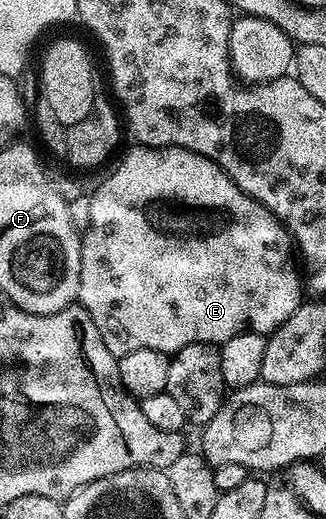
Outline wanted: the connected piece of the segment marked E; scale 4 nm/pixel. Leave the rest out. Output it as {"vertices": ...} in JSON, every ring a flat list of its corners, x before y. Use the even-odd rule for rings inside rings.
{"vertices":[[134,145,134,150,129,150,125,154,125,159,102,180,97,186,97,191,93,194,93,199,89,202,89,227,84,227,83,237,81,239,81,267,79,268,79,292,77,297,79,304,91,316,91,320,95,320,95,328,99,328,99,336,103,336,103,344,107,344,107,348,114,356,120,356,127,352,135,352,135,348,155,348,159,352,167,355,174,355,178,350,182,350,187,344,195,344,196,342,207,342,210,344,220,344,231,340,231,336,239,336,247,332,255,332,256,334,270,335,274,330,278,330,283,324,283,320,287,320,287,316,291,316,291,312,295,312,295,308,300,306,303,301,303,282,299,277,299,270,293,267,293,258,295,262,295,250,291,245,288,230,285,225,279,221,266,206,261,206,251,196,244,194,230,178,225,175,223,168,219,168,219,164,215,164,211,160,207,160,203,156,199,156,195,152,191,152,187,148,179,148,178,146,142,146]]}

